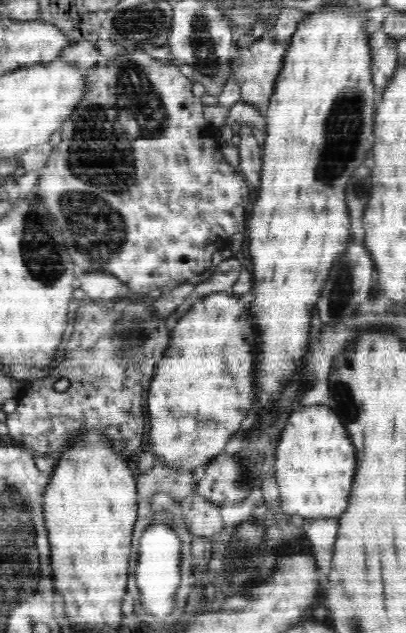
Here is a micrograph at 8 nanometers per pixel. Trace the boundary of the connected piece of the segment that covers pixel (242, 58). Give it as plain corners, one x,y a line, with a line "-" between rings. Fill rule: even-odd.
269,36
257,40
249,48
237,48
232,50
232,56
237,57
237,84
241,90
241,100
249,104
252,108
260,110
265,114
269,106
270,98
276,89
276,82
280,76
280,70
283,68
284,58
287,54
288,46
291,45
291,38
271,40

